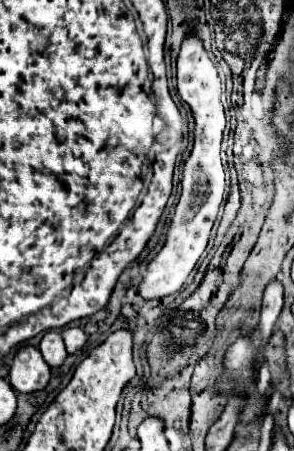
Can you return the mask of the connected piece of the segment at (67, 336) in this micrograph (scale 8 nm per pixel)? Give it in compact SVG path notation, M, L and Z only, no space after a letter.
M68 328L62 332L62 340L64 340L66 352L74 354L76 350L80 350L86 344L86 334L80 328Z

